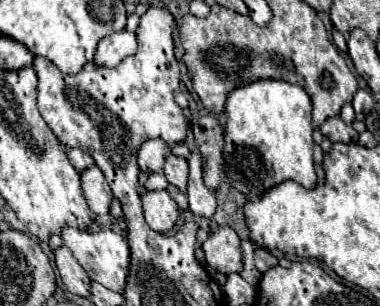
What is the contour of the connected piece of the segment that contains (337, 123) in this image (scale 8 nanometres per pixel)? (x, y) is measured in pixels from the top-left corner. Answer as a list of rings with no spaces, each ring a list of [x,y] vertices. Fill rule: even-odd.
[[[330,117],[320,127],[322,135],[328,137],[332,143],[358,143],[358,133],[352,125],[346,125],[340,117]]]

